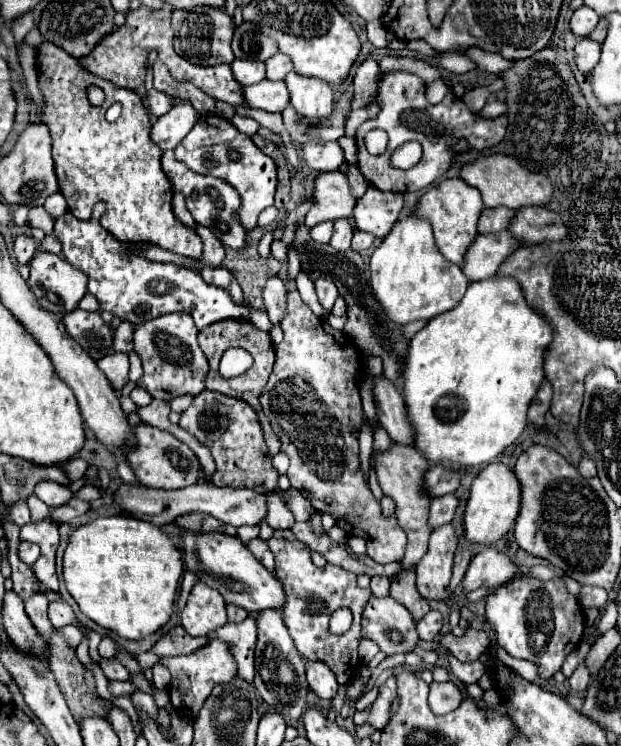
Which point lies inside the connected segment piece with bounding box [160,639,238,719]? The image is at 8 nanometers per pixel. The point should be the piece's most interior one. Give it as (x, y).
(193, 677)

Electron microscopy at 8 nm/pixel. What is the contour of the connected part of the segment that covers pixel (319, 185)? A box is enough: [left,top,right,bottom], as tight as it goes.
[306,171,358,229]

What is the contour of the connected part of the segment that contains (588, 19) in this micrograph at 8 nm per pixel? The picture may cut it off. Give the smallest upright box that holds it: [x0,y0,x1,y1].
[570,7,598,37]

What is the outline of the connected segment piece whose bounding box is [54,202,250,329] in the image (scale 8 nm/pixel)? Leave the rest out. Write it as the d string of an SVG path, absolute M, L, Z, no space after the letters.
M98 202L88 221L64 213L54 223L54 233L64 243L64 259L88 275L88 291L96 295L100 311L106 311L134 325L174 311L190 313L198 329L204 329L206 325L212 325L222 319L250 321L250 307L246 303L234 303L226 289L208 285L200 277L200 273L174 263L154 263L144 257L124 255L124 245L114 239L99 223L105 210L106 204Z

